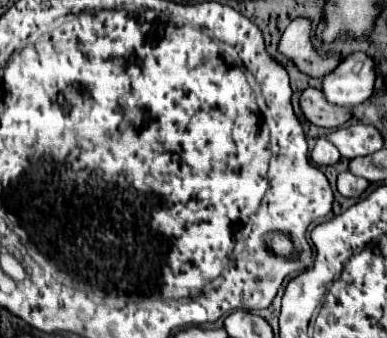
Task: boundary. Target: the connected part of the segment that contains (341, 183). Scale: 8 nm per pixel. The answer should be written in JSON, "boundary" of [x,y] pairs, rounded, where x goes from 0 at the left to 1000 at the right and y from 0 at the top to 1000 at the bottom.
{"boundary":[[[886,509],[871,527],[871,562],[897,586],[928,586],[948,562],[948,550],[953,550],[948,533],[912,521],[907,509]]]}

